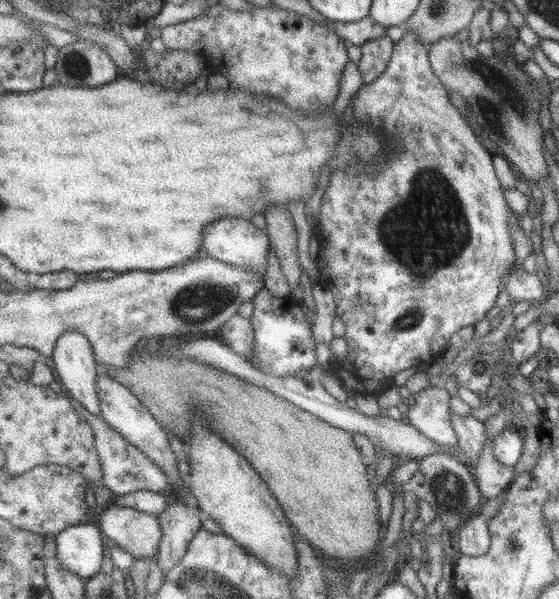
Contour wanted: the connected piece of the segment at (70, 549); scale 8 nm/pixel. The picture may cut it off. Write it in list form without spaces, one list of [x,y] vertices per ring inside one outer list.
[[[89,521],[70,526],[57,535],[57,558],[62,567],[72,571],[82,580],[88,581],[102,570],[103,560],[106,552],[104,551],[104,539],[102,539],[102,530]]]

